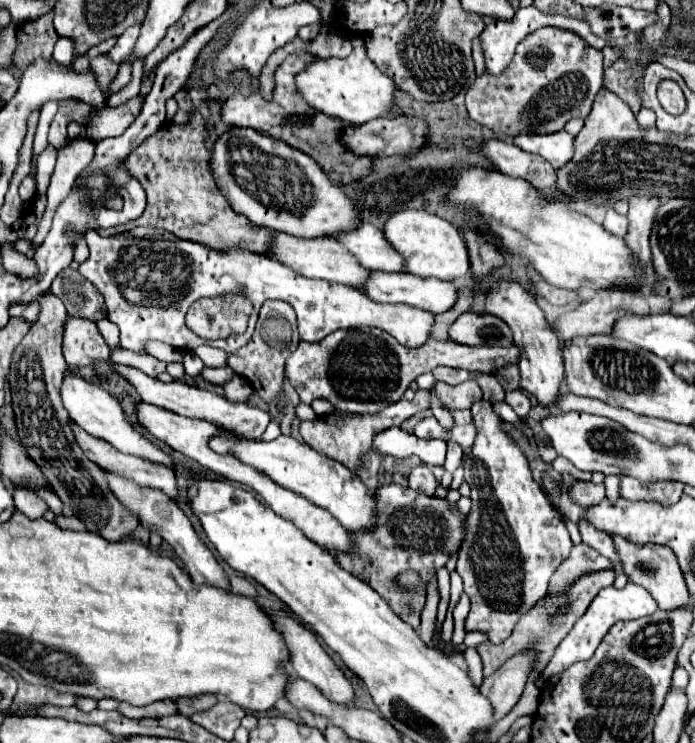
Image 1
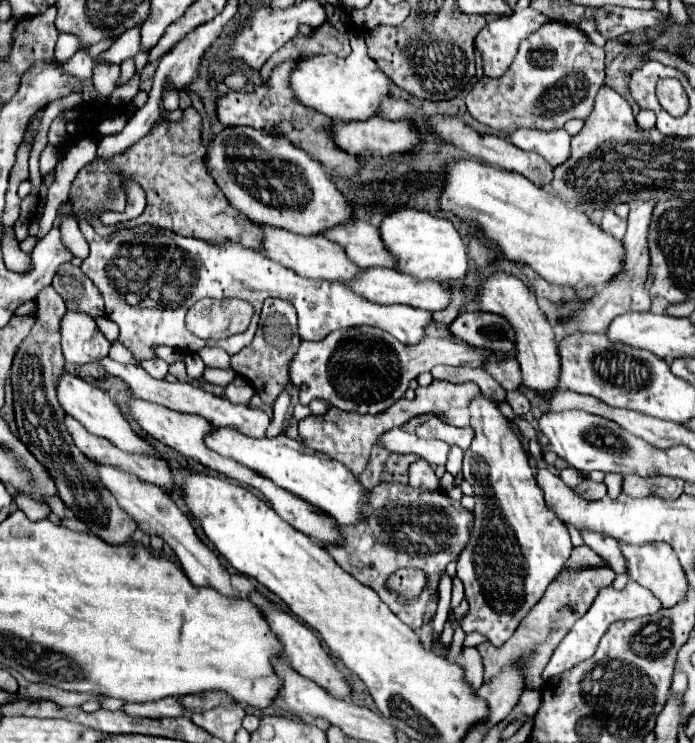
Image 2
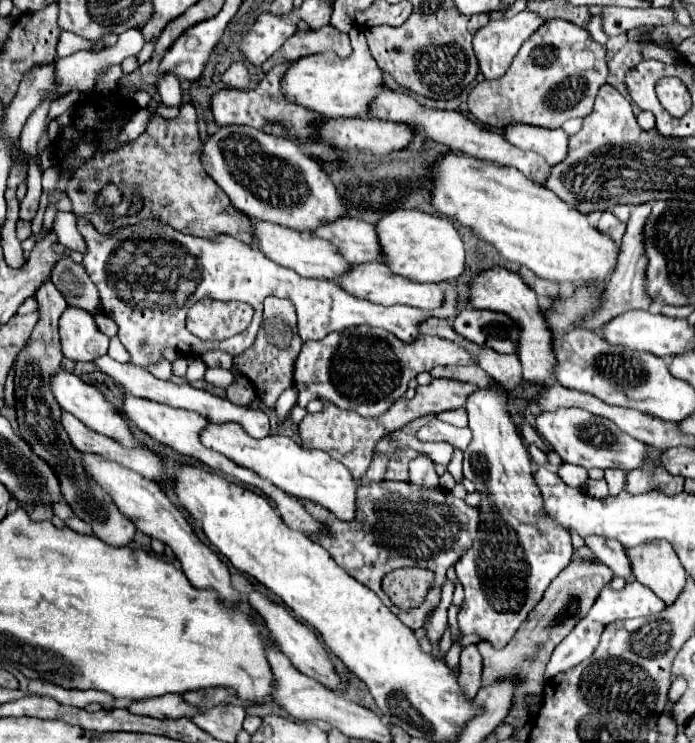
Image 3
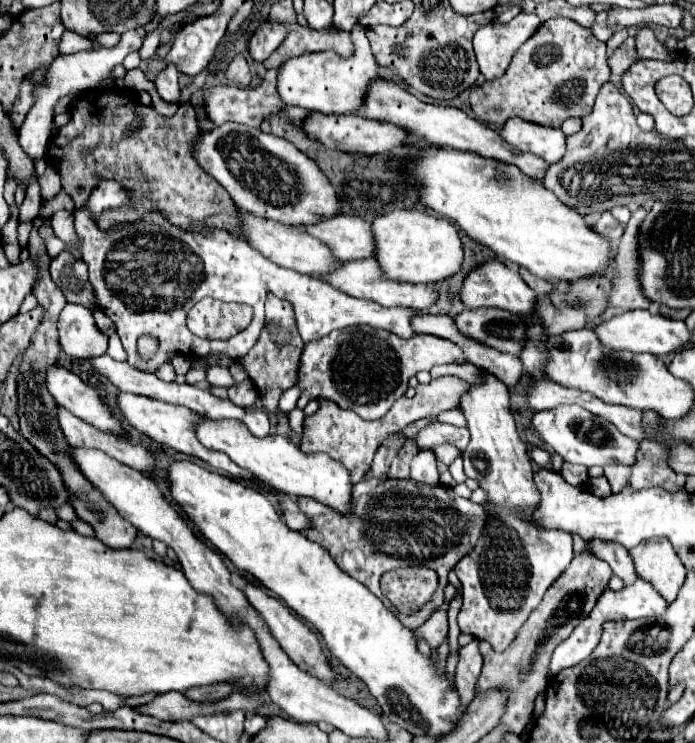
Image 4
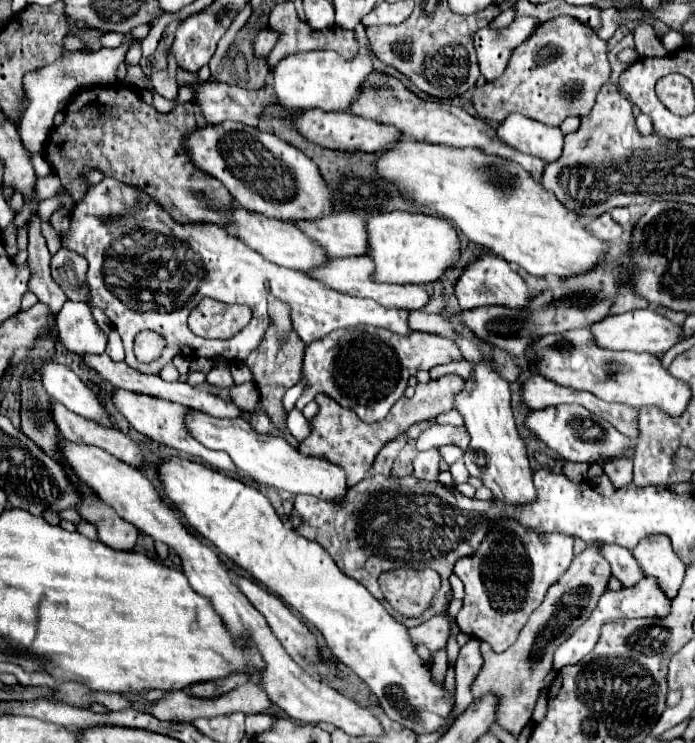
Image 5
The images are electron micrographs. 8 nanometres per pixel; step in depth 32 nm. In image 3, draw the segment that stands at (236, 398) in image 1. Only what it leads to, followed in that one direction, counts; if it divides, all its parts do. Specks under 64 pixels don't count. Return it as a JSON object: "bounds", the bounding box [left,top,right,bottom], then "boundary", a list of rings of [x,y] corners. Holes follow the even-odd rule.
{"bounds":[226,378,256,406],"boundary":[[[246,378],[236,380],[236,382],[226,390],[226,394],[228,394],[228,400],[230,400],[230,402],[240,404],[240,406],[250,406],[250,404],[254,402],[254,398],[256,398],[256,390],[254,390],[252,382],[246,380]]]}

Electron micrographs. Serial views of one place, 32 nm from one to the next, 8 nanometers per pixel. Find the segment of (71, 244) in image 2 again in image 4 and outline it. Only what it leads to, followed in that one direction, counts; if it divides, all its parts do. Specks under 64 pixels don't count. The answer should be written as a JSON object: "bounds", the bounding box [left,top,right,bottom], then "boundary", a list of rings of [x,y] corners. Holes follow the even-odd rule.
{"bounds":[50,210,76,244],"boundary":[[[68,210],[54,212],[54,216],[50,218],[50,226],[54,228],[56,236],[58,236],[62,242],[70,244],[72,240],[76,240],[74,228],[72,228],[72,212],[68,212]]]}

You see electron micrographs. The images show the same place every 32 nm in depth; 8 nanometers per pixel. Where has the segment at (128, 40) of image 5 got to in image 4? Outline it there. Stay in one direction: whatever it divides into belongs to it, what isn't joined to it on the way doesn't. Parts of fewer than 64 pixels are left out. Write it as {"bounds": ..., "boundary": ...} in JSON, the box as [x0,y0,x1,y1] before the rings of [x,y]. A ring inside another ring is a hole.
{"bounds":[18,30,142,158],"boundary":[[[134,30],[122,34],[122,40],[118,46],[114,48],[96,48],[96,50],[86,50],[86,52],[74,52],[74,54],[64,54],[58,56],[46,70],[44,80],[42,82],[34,82],[32,84],[32,96],[34,96],[34,104],[28,110],[18,138],[20,138],[20,146],[24,148],[24,152],[28,152],[30,158],[42,158],[48,142],[50,142],[50,128],[52,128],[52,120],[54,120],[54,106],[62,98],[69,94],[80,94],[90,90],[96,90],[103,80],[108,79],[115,66],[122,64],[126,54],[132,50],[140,50],[142,46],[142,36],[138,36]]]}

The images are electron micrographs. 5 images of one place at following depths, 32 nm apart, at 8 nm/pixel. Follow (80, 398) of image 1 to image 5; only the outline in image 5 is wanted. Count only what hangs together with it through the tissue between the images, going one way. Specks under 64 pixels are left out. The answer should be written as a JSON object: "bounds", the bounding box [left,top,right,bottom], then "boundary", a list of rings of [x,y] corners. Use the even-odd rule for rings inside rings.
{"bounds":[40,362,112,426],"boundary":[[[50,362],[42,368],[40,378],[42,378],[42,386],[46,388],[52,400],[64,404],[68,410],[84,418],[96,420],[98,424],[104,426],[112,426],[96,394],[68,366]]]}

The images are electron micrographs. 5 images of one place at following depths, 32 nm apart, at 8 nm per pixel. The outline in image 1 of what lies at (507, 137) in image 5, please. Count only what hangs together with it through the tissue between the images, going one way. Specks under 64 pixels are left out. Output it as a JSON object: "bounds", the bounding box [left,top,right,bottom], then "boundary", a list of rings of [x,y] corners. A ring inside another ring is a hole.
{"bounds":[514,130,572,168],"boundary":[[[558,130],[552,134],[536,134],[536,132],[520,132],[514,136],[514,144],[526,152],[540,154],[554,168],[564,166],[572,158],[572,136],[566,130]]]}

